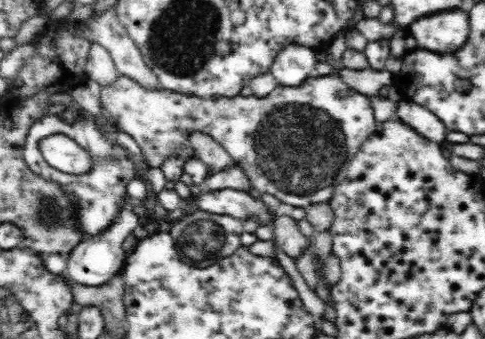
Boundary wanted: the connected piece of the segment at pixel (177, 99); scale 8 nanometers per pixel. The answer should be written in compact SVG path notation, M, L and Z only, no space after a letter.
M335 73L307 78L297 87L278 85L268 96L239 95L215 99L201 99L163 88L146 89L130 76L117 75L112 84L101 90L100 96L102 107L109 112L112 121L138 143L150 168L159 167L169 157L197 157L189 137L192 133L207 134L227 150L237 166L244 169L250 185L257 191L274 195L278 203L303 208L330 201L345 164L375 131L378 122L369 99L370 96L353 90Z

